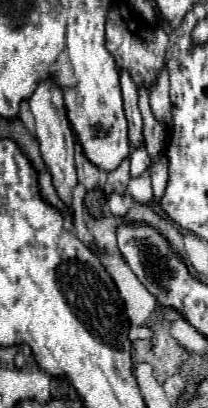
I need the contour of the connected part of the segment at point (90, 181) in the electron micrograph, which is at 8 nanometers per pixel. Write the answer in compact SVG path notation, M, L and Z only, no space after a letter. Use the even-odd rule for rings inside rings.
M76 145L76 171L78 183L82 183L88 191L94 191L98 187L98 169L84 157L80 145Z

